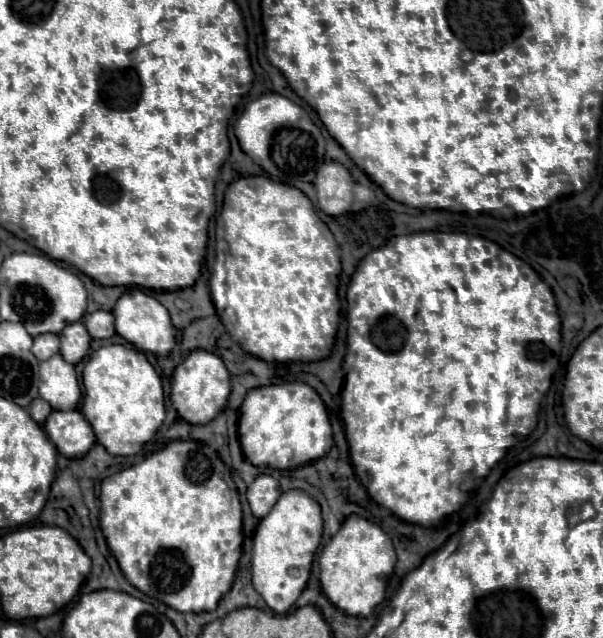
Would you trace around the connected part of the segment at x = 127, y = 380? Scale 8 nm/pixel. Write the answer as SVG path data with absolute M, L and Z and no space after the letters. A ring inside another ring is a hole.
M110 345L94 351L84 367L82 383L82 415L92 425L98 443L102 443L110 455L136 455L142 445L154 437L166 417L162 381L144 353L136 349Z

